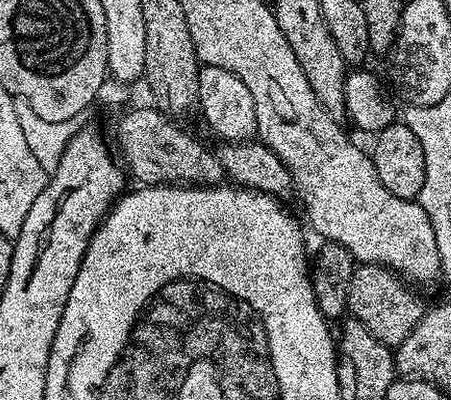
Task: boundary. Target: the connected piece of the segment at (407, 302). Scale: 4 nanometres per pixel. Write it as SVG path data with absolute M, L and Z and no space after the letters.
M357 264L351 278L351 290L347 290L348 315L363 322L363 326L367 326L367 330L371 330L379 342L390 346L399 345L403 338L407 338L407 334L411 334L411 330L415 330L427 311L427 304L412 291L416 292L384 264Z

